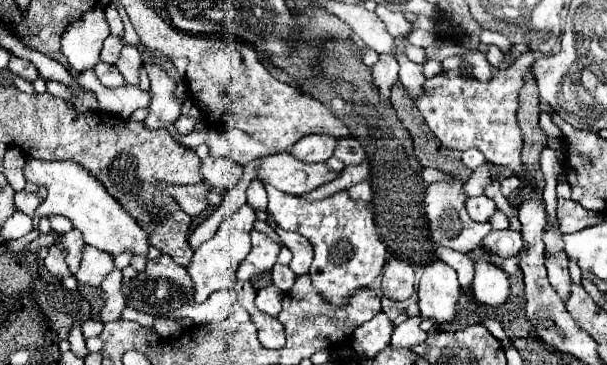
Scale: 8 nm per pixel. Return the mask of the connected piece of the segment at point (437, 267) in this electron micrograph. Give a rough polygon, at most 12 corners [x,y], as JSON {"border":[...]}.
{"border":[[443,261],[425,267],[417,293],[423,319],[455,317],[461,285]]}

